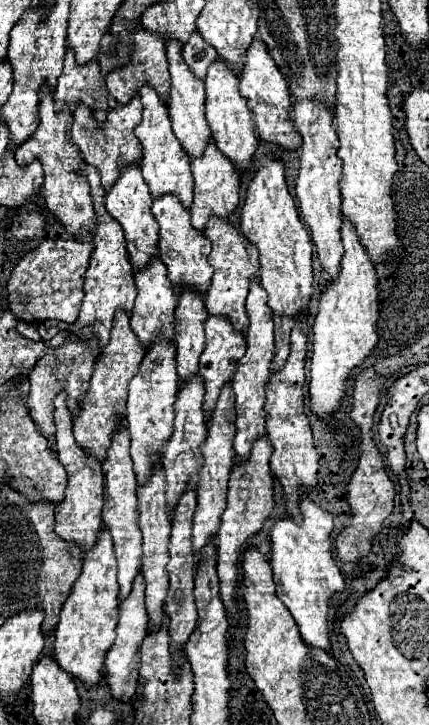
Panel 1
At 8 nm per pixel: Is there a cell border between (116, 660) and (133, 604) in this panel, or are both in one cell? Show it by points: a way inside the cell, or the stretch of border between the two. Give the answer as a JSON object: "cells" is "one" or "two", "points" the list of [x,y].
{"cells":"one","points":[[131,636]]}

